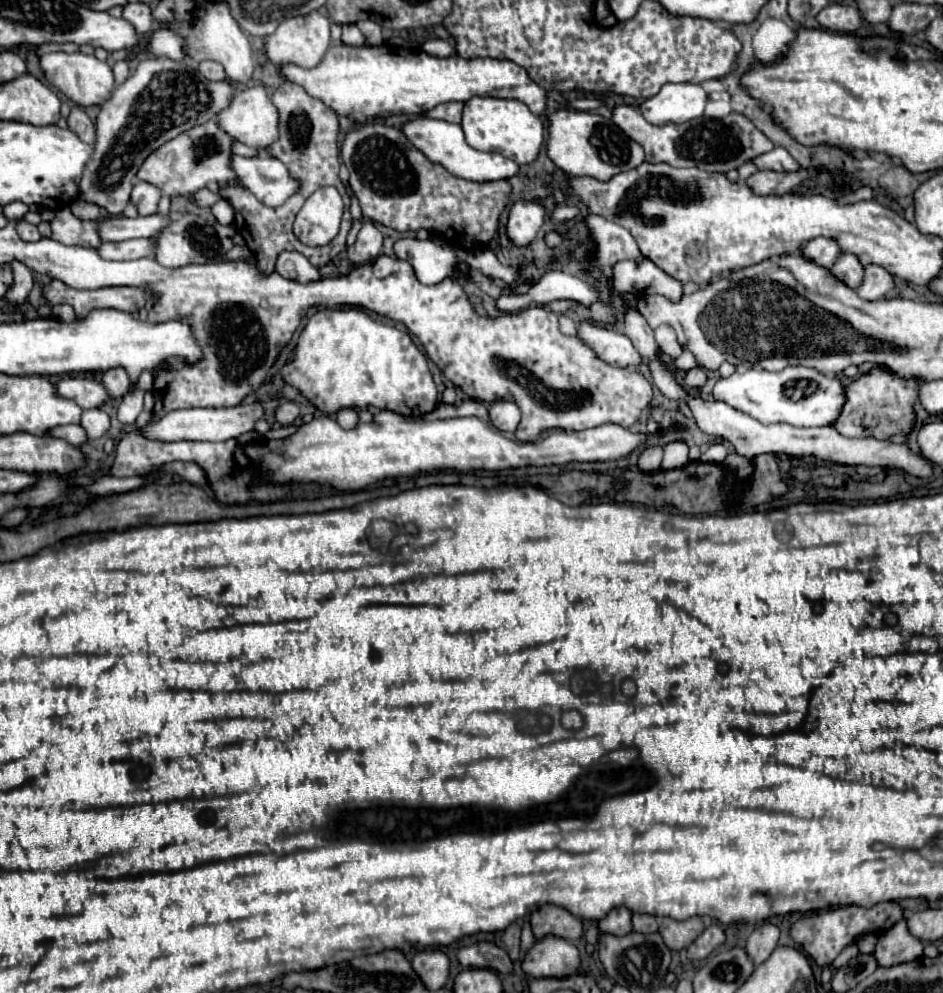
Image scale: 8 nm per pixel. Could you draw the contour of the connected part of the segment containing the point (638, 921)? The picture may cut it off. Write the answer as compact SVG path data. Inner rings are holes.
M633 914L633 930L647 934L647 932L655 932L657 926L657 918L655 916L643 916L643 914Z

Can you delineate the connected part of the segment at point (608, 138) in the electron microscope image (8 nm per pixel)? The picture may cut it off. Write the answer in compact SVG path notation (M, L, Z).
M561 108L547 116L547 156L555 162L557 168L571 176L593 176L597 180L609 180L617 172L633 170L645 160L643 148L629 140L613 120L593 114Z

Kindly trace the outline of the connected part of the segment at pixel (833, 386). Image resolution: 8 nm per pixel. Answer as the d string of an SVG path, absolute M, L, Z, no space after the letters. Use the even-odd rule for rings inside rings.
M787 366L781 372L767 370L747 370L743 374L735 372L729 378L719 378L713 388L715 400L721 400L761 424L785 422L791 426L829 426L837 420L841 404L845 402L843 386L837 378L825 376L815 368Z

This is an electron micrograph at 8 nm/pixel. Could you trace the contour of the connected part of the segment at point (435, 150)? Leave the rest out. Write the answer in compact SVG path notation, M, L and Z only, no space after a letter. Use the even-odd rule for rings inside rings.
M417 116L409 122L405 122L401 126L401 132L407 136L407 140L419 148L431 162L435 164L441 164L447 172L451 172L453 176L457 178L463 178L463 180L473 180L473 182L491 182L491 180L501 180L501 178L511 178L517 174L519 166L497 154L497 152L481 152L481 150L475 150L471 148L467 142L465 142L465 136L463 136L463 130L459 124L449 124L445 120L433 120L433 118L427 118L427 116Z

